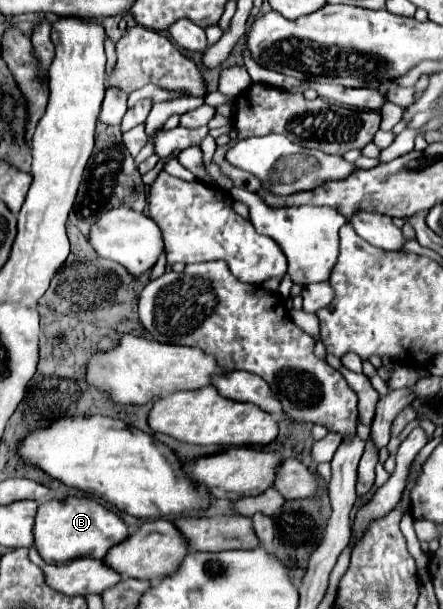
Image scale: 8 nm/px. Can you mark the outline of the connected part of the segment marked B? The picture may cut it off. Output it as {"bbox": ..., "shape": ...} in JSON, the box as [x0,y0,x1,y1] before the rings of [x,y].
{"bbox":[34,498,128,564],"shape":[[[66,498],[42,502],[34,516],[34,548],[50,564],[66,564],[76,558],[104,558],[106,552],[128,536],[126,524],[94,498]]]}

